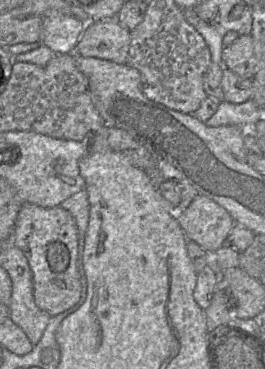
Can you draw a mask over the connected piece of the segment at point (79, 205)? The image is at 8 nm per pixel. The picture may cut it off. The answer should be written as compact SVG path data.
M81 190L74 193L67 199L65 199L60 206L65 210L69 211L73 216L76 227L77 227L77 240L79 246L77 246L77 257L79 258L79 275L81 282L81 296L78 305L70 312L73 313L78 310L84 303L87 296L87 280L83 269L83 249L84 249L84 238L89 221L89 202L87 192Z

